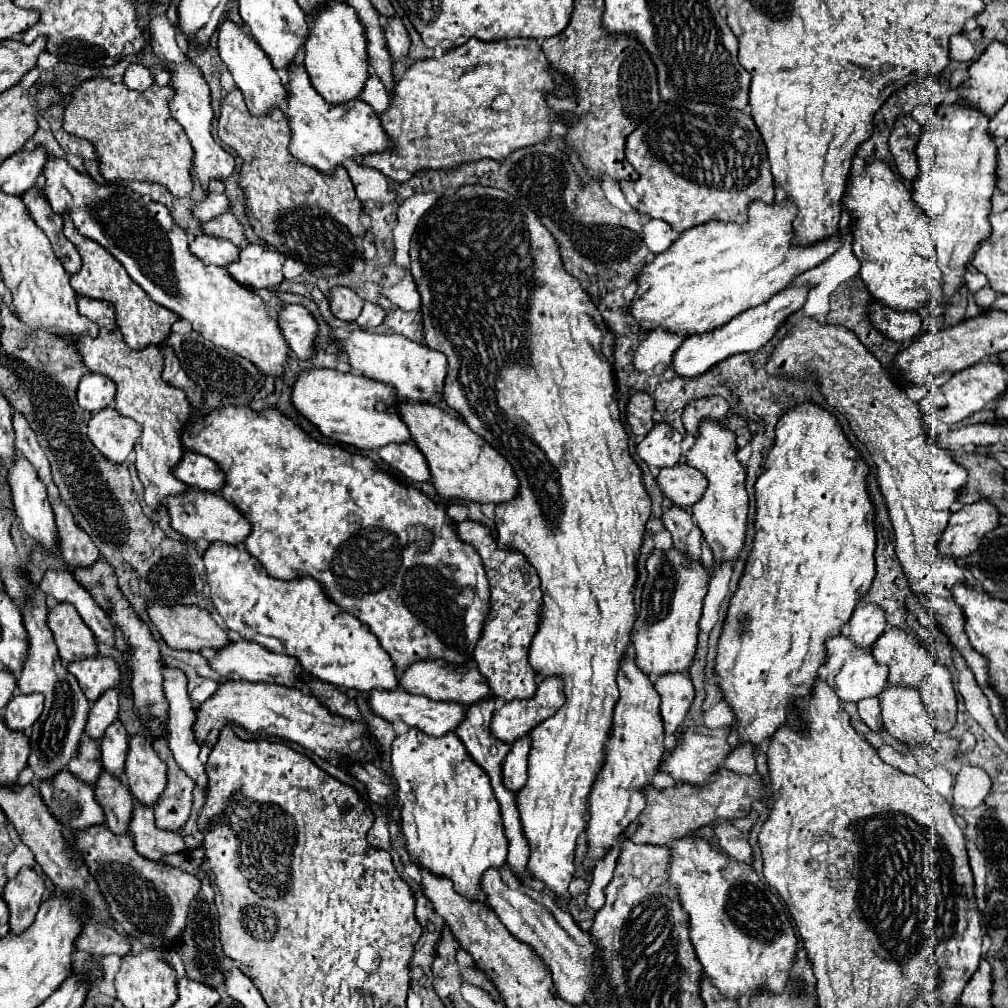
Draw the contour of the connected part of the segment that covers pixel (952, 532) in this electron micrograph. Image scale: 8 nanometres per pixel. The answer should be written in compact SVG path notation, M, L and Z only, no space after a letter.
M980 499L980 503L964 505L950 517L938 551L956 559L968 557L972 551L976 551L986 533L1000 525L1000 517L1000 511L996 511L992 503L984 503L984 499Z

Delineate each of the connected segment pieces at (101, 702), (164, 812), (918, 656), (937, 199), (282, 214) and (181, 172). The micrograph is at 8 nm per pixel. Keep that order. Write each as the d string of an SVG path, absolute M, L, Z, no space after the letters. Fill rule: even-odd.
M106 691L98 701L92 703L88 723L86 723L86 735L94 741L104 737L104 731L110 727L110 723L118 721L118 691Z
M150 721L148 729L154 733L152 735L152 749L168 765L168 785L166 785L164 793L160 795L158 803L154 805L156 825L160 829L180 831L184 827L186 819L190 817L194 781L188 775L184 775L184 771L172 759L168 739L166 737L156 737L156 735L164 733L164 725L160 721Z
M898 627L886 629L874 643L872 653L878 663L890 667L888 683L904 683L908 687L920 687L926 671L934 665L930 651Z
M956 101L952 105L938 107L932 121L924 129L912 115L900 115L888 141L898 171L908 181L912 181L918 173L912 183L912 199L930 217L938 265L944 273L946 299L964 283L966 263L972 259L978 243L990 235L988 215L992 211L992 193L996 189L998 145L996 139L988 135L988 121L990 119L976 107ZM920 131L924 131L922 141Z
M238 89L228 93L222 101L218 137L224 145L232 147L244 159L242 175L238 181L240 181L240 187L246 191L246 197L248 197L246 207L248 207L248 215L250 215L256 235L262 237L270 249L304 263L308 271L314 271L324 277L336 277L336 275L350 273L354 261L364 257L362 243L364 243L366 229L360 223L362 203L360 203L360 199L356 199L356 191L354 191L352 179L346 173L346 169L338 167L334 177L326 177L324 173L300 163L288 151L290 127L288 127L286 115L278 109L260 119L250 115Z
M88 79L76 87L72 93L72 101L66 105L64 113L64 129L72 135L84 137L94 143L98 159L100 159L100 173L106 181L146 181L158 183L168 187L174 197L188 197L192 193L194 181L190 177L192 167L192 147L190 141L180 127L180 123L170 115L168 103L172 101L172 87L150 87L148 91L132 91L124 83L114 83L110 79Z

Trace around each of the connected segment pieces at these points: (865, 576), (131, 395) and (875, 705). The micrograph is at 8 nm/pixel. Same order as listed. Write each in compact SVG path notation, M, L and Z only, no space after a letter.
M800 403L800 407L792 407L792 411L786 411L776 425L776 441L768 453L768 459L762 465L762 473L756 481L756 535L752 543L752 551L746 563L746 573L738 583L738 591L734 593L728 609L728 617L724 621L724 629L718 641L718 657L716 657L716 673L720 677L720 689L724 693L724 699L732 705L736 717L738 717L738 733L740 741L750 741L752 745L760 745L764 739L770 739L774 731L780 725L790 723L788 721L788 707L792 701L796 701L802 695L808 695L816 677L818 669L824 663L824 641L832 635L840 633L840 627L850 619L856 603L866 595L866 591L872 585L874 579L874 549L876 549L876 529L874 529L874 511L872 499L868 499L868 473L870 467L860 455L860 451L848 441L842 425L838 419L824 411L816 403Z
M78 295L78 311L80 315L88 317L90 321L100 325L100 335L78 335L70 337L68 341L76 345L80 355L84 357L84 365L92 373L100 373L104 377L110 377L116 383L116 411L124 417L132 417L134 421L142 423L142 435L136 441L136 469L138 477L146 489L144 497L150 507L156 507L164 497L178 495L186 491L188 487L174 479L170 473L172 467L182 459L182 443L180 443L180 431L190 415L190 403L184 395L184 391L164 383L162 379L162 353L158 345L148 345L144 349L130 349L124 343L122 333L118 331L116 319L114 319L114 307L108 301L96 301L90 297Z
M878 697L858 701L858 713L860 713L862 721L868 723L868 727L872 731L880 731L882 729L882 723L880 723L880 699Z

